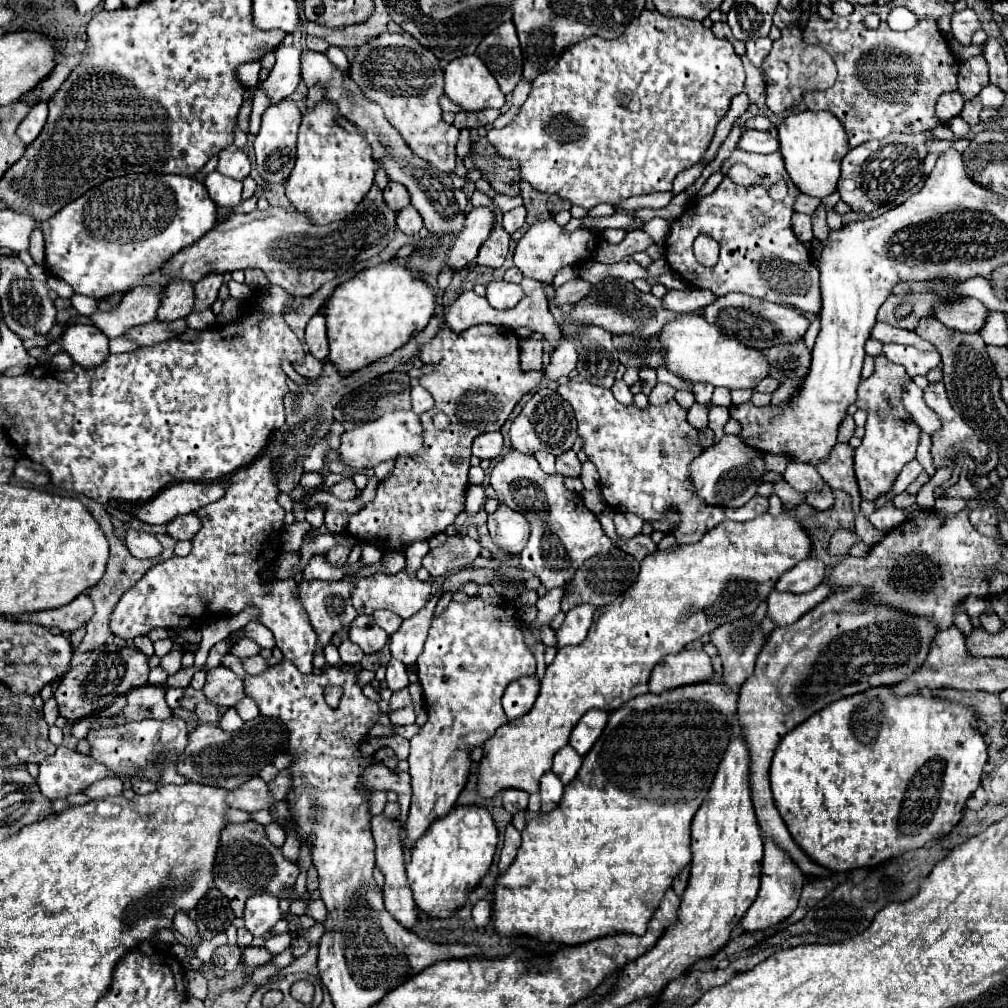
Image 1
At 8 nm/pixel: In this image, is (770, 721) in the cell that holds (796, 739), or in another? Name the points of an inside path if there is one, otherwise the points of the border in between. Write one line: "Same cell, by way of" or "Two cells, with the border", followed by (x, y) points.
Two cells, with the border (771, 788), (771, 762), (781, 740), (791, 730), (803, 725), (807, 718), (836, 702)

